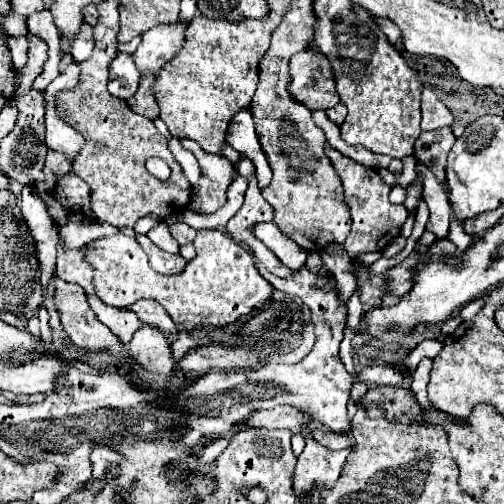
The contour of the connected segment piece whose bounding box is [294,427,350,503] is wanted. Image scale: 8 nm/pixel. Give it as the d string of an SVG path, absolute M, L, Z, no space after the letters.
M304 427L304 433L308 441L296 463L294 493L306 495L306 499L314 503L314 499L318 501L320 497L320 491L314 489L326 487L328 491L336 485L336 479L340 477L350 449L328 451L308 435L308 427Z

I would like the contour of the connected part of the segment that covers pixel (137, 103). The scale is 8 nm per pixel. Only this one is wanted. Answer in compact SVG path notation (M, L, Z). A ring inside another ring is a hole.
M148 73L148 75L142 75L140 79L140 85L138 85L138 91L128 99L128 105L134 113L150 119L150 121L156 121L160 117L160 107L156 103L156 93L154 93L154 83L156 83L158 75L156 73Z

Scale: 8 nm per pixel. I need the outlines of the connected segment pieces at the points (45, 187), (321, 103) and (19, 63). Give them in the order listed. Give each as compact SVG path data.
M48 149L46 155L46 163L44 163L44 181L34 181L34 191L40 195L40 199L44 201L48 215L52 217L54 225L62 227L70 221L75 221L75 218L82 218L82 214L90 214L94 217L90 210L90 187L86 185L84 179L80 179L74 171L72 171L72 161L64 155L58 153L54 149Z
M308 47L302 53L296 53L290 63L290 75L292 97L304 101L310 109L328 109L340 101L332 65L318 49Z
M21 36L21 38L11 37L8 41L8 46L15 69L21 69L25 66L28 58L28 41L26 36Z

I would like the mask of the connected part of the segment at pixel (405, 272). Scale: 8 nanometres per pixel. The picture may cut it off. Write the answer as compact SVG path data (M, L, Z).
M412 253L408 259L404 259L400 265L396 265L394 269L388 269L386 271L386 277L390 279L390 291L398 297L404 297L410 287L412 287L412 277L410 277L410 269L420 263L420 261L426 261L426 255L416 255Z

